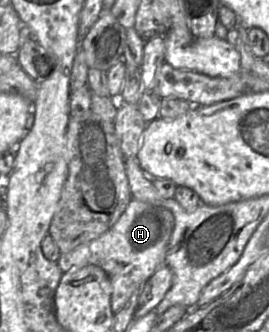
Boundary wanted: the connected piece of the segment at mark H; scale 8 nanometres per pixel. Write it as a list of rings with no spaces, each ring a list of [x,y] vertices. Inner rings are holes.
[[[131,198],[117,222],[100,237],[60,255],[57,264],[63,273],[87,265],[102,268],[111,283],[111,309],[117,314],[132,294],[164,265],[167,245],[174,229],[173,213],[160,205]]]

